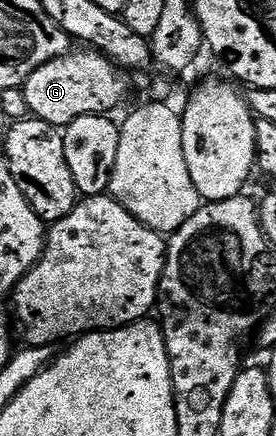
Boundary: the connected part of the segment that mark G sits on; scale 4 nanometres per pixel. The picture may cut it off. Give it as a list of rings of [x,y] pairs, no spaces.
[[[74,49],[59,59],[49,59],[36,73],[27,77],[22,92],[28,101],[30,115],[65,129],[76,117],[106,115],[122,103],[126,95],[126,79],[115,63],[93,49]]]

